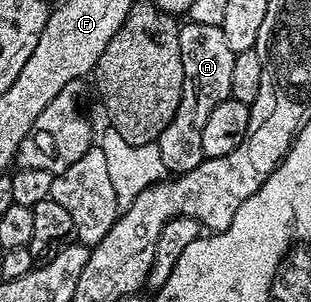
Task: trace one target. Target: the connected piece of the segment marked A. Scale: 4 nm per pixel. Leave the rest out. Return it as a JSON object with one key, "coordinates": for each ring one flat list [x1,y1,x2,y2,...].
{"coordinates":[[191,21,179,30,181,59,183,60,183,90,181,103,177,103,177,115,161,131,157,142,161,151,161,163,165,163,168,174,178,175,193,171,205,160,201,151,201,135,210,113,217,103,225,103,231,96,229,83,233,76,233,59,235,52,225,40,222,28,217,25,206,25]]}

